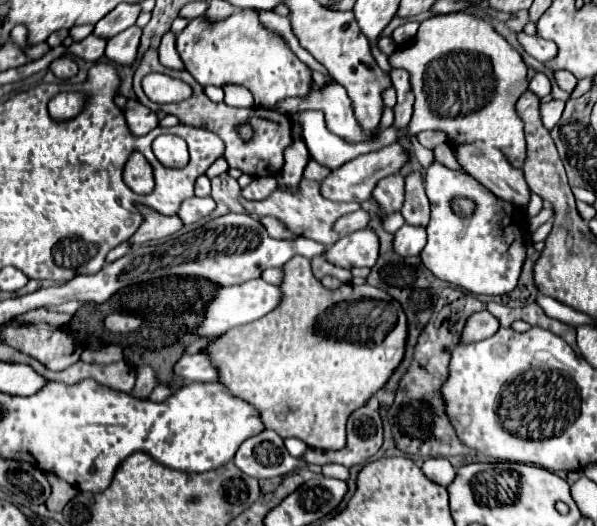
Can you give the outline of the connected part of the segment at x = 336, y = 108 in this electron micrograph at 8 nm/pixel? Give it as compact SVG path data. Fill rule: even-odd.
M327 83L325 89L311 91L311 95L305 99L285 99L273 107L273 111L287 113L287 115L307 111L307 109L321 109L327 119L327 129L351 145L373 141L381 133L381 127L373 131L361 127L361 123L355 117L353 103L347 91L339 83Z

